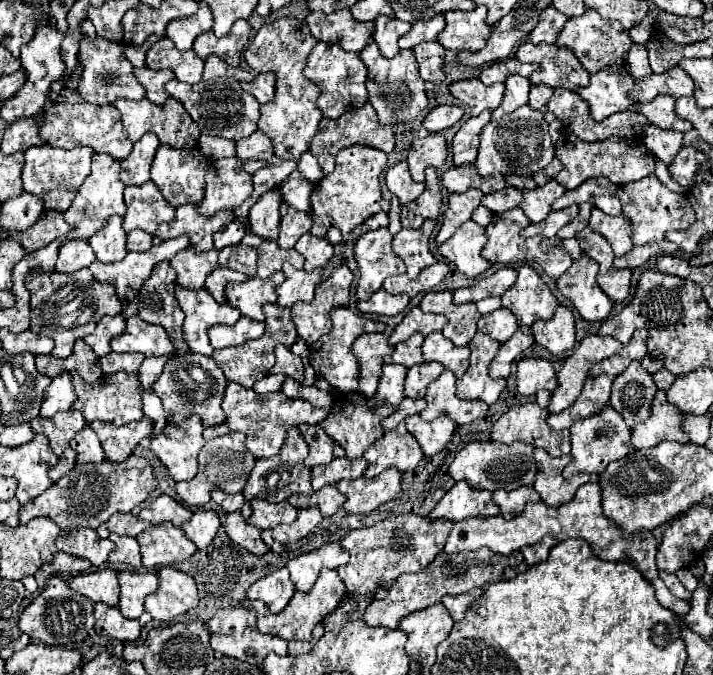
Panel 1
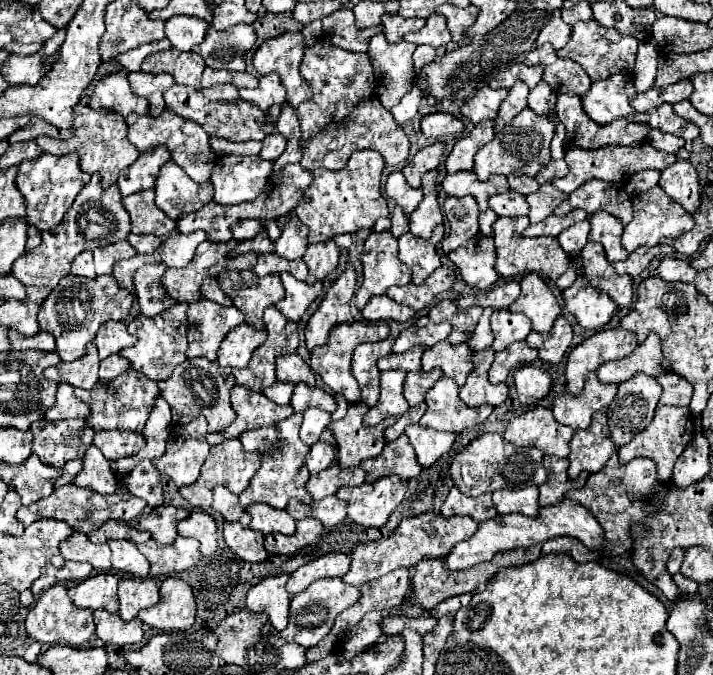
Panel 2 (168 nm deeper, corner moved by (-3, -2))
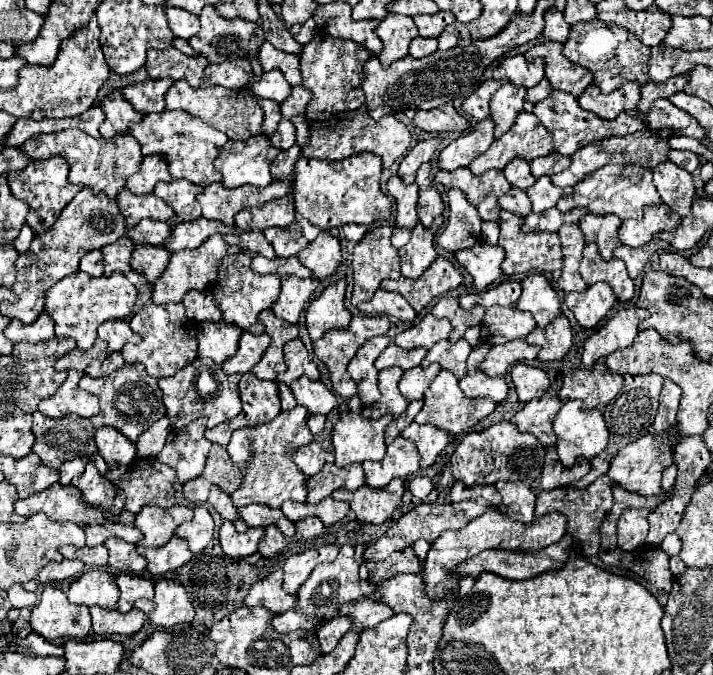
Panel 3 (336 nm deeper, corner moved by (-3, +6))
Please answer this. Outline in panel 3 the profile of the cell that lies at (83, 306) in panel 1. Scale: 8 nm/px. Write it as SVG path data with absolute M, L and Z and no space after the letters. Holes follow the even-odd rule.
M73 273L47 291L45 313L55 321L57 337L73 337L79 349L91 349L97 339L97 327L109 319L127 319L137 301L137 289L129 283L123 273L109 277L91 277L87 273Z

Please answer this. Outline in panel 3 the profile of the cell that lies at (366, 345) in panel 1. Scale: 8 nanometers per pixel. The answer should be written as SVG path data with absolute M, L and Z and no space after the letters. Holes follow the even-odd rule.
M379 335L369 339L359 351L357 355L351 359L349 363L349 375L353 377L353 381L357 383L357 395L361 399L363 405L371 405L375 403L381 393L377 389L377 369L375 369L375 359L381 355L381 351L389 345L389 337L387 335Z

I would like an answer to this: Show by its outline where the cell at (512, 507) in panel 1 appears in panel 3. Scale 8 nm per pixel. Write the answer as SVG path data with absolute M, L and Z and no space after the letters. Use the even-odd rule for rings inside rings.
M499 481L499 483L495 483L495 487L503 497L505 513L513 521L531 523L533 511L535 511L535 493L531 491L531 487L523 481L517 481L517 483Z

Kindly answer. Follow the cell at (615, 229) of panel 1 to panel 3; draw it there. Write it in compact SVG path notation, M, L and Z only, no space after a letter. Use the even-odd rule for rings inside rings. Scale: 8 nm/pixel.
M587 213L579 221L579 227L585 235L585 243L595 243L605 261L609 261L613 257L613 249L619 245L619 237L617 237L619 225L621 225L621 219L615 215Z

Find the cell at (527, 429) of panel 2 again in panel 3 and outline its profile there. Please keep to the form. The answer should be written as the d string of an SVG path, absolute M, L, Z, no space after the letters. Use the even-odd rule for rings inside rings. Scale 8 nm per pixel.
M551 395L533 399L533 401L525 403L523 409L513 417L513 423L521 431L535 435L541 445L545 445L545 447L555 445L557 437L553 433L553 419L559 413L559 409L563 407L563 403L565 403L563 399L551 397Z

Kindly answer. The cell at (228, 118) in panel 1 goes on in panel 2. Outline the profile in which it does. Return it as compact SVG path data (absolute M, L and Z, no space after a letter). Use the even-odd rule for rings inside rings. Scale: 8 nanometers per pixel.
M219 83L209 89L191 89L183 85L173 85L171 89L167 89L167 93L163 93L163 97L167 109L171 109L173 113L185 119L197 121L209 135L223 137L227 141L249 141L249 139L263 141L265 137L265 133L261 131L265 113L255 105L243 101L237 93L237 87L231 83Z

